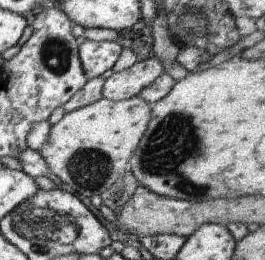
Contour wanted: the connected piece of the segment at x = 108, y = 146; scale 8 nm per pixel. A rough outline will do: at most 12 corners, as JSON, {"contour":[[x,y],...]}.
{"contour":[[140,96],[51,126],[39,153],[76,196],[101,196],[147,130]]}

